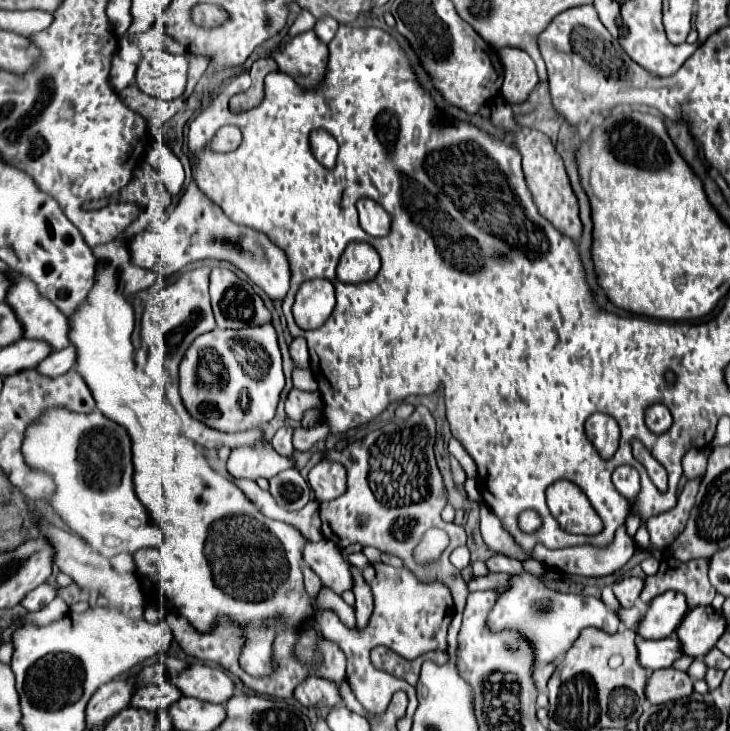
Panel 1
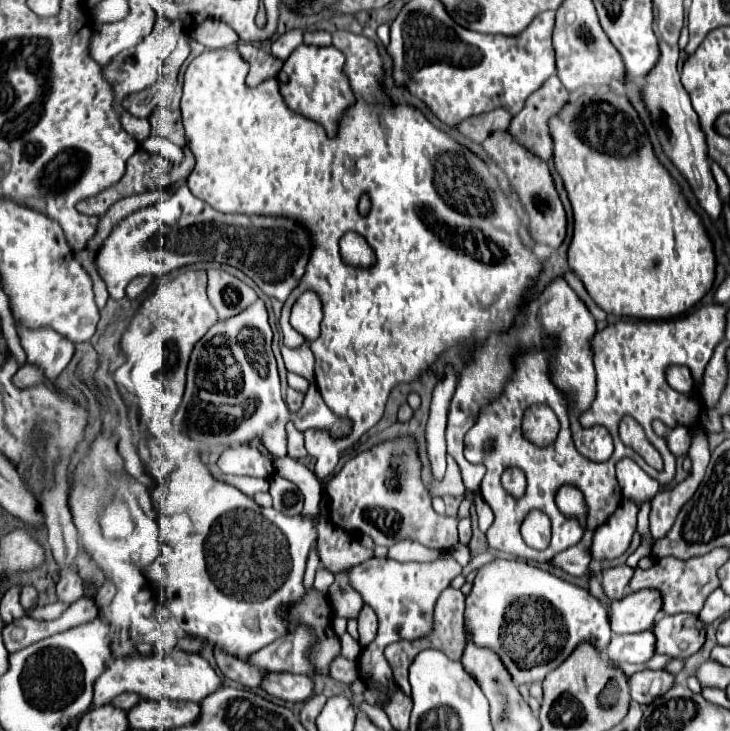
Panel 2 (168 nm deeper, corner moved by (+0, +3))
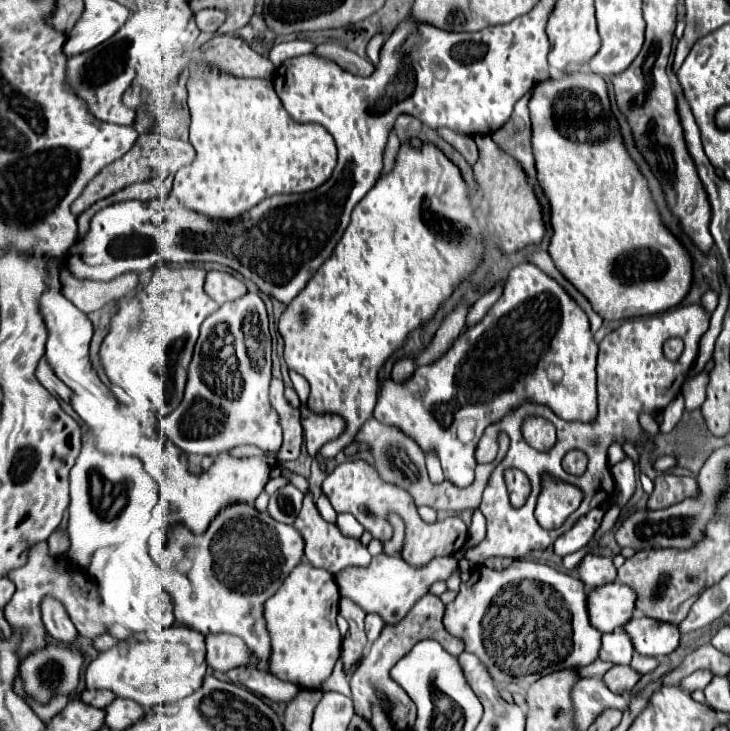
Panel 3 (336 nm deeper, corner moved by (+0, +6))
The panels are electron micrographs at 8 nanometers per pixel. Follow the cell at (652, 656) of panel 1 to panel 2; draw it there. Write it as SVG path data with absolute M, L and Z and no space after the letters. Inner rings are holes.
M641 632L641 634L625 634L613 636L613 642L607 646L607 656L615 662L631 662L631 664L645 664L655 654L655 634Z

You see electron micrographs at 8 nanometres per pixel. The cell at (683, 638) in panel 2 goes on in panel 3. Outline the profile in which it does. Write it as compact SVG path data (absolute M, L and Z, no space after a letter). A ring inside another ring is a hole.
M633 615L625 625L623 631L629 635L633 649L641 655L649 657L663 657L677 649L681 633L677 627L669 623L657 623L653 619L645 619L645 615Z

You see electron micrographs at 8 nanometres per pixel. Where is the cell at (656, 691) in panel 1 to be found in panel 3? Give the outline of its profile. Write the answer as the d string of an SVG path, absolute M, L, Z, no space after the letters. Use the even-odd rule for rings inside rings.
M613 665L603 675L603 683L617 695L629 693L635 687L637 681L639 681L639 673L633 671L631 667L625 667L625 665Z

